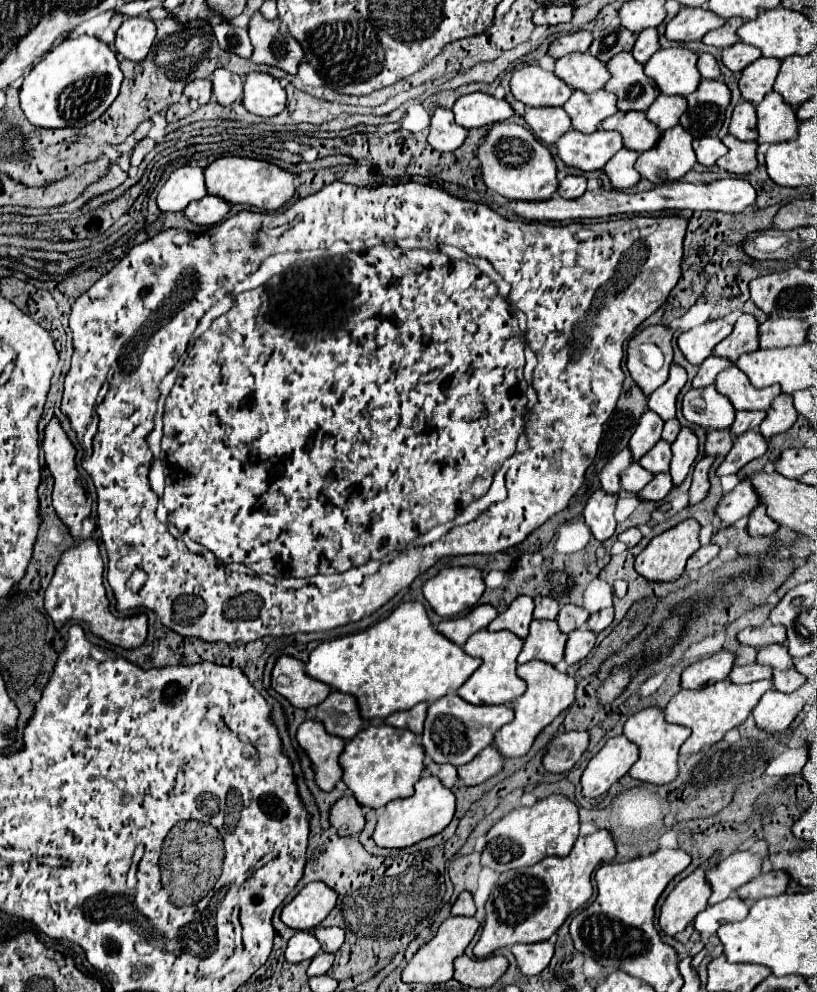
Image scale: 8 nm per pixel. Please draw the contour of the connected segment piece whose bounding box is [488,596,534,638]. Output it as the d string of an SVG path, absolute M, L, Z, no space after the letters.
M518 596L506 612L498 614L488 628L490 630L510 630L520 638L528 636L528 626L532 622L532 610L534 610L534 602L530 596Z

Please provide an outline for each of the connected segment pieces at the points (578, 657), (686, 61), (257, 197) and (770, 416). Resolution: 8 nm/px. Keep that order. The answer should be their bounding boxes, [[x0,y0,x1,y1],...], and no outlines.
[[564,626,596,664],[644,46,702,94],[204,156,296,210],[760,394,798,440]]

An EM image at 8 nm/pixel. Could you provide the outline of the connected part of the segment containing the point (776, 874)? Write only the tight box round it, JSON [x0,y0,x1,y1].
[736,870,790,902]

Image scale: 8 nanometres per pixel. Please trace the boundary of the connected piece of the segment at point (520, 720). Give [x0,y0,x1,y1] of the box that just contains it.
[494,660,576,758]

